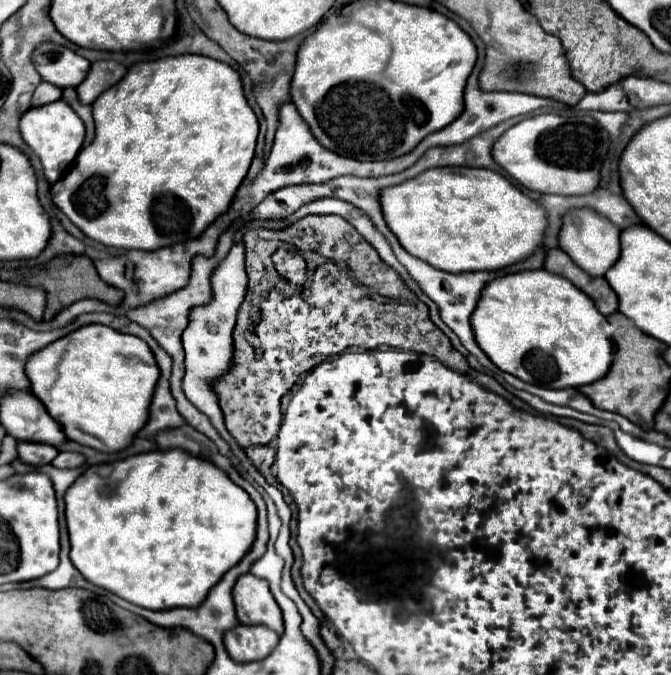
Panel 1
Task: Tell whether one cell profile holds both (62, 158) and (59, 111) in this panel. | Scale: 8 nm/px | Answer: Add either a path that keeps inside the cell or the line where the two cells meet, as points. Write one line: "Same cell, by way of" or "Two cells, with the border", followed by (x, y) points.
Same cell, by way of (59, 122)

